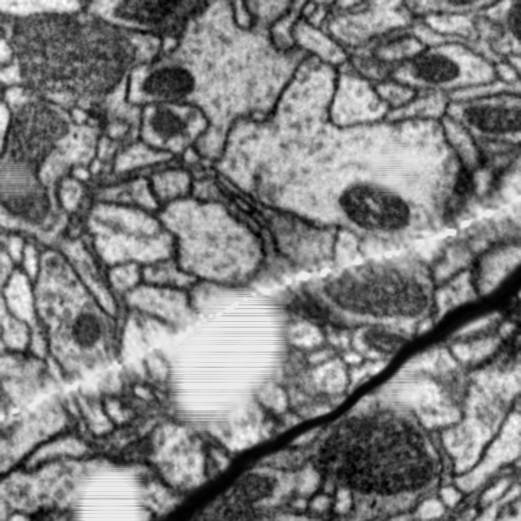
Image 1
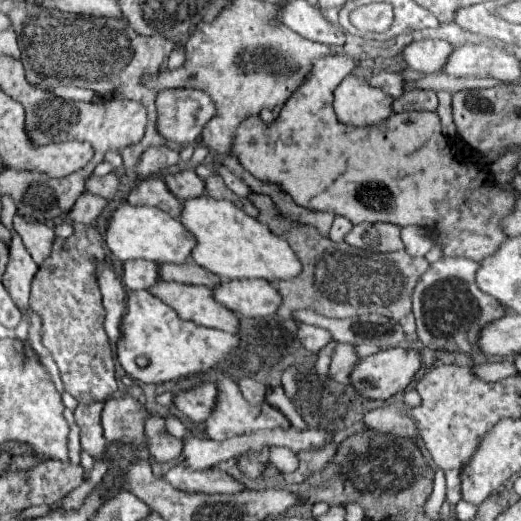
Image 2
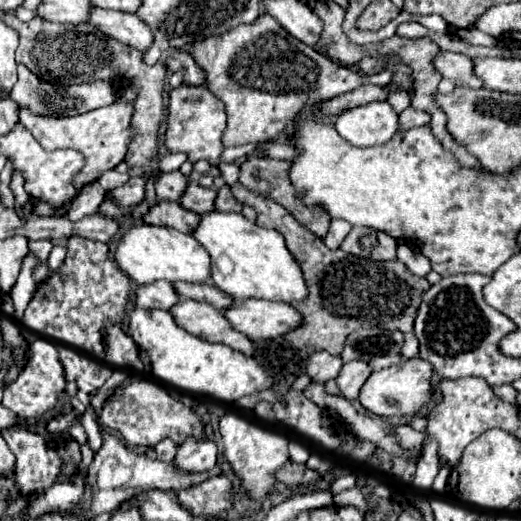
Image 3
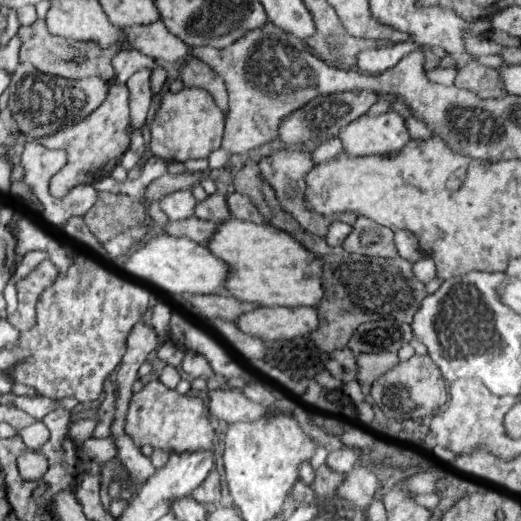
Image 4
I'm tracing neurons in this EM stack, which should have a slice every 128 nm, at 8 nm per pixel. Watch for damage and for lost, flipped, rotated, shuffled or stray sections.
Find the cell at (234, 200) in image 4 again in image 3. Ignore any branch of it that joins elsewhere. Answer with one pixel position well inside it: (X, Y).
(225, 203)

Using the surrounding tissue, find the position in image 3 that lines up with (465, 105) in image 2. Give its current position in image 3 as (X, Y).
(463, 111)

